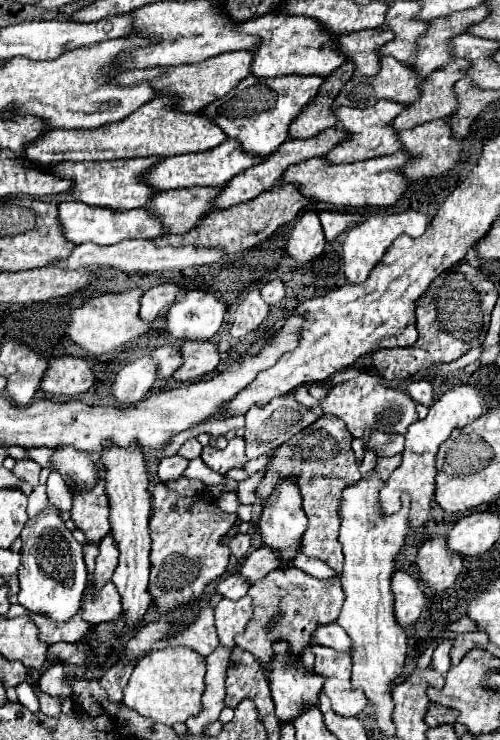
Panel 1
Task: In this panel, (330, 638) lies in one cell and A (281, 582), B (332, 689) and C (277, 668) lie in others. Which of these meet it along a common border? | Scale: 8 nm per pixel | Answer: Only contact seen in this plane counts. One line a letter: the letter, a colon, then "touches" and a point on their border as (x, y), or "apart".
A: touches (318, 627)
B: touches (330, 646)
C: apart

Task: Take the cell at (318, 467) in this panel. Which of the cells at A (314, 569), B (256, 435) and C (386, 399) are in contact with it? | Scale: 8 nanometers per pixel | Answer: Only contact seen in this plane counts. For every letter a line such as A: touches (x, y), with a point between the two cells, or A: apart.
A: touches (321, 560)
B: touches (308, 425)
C: touches (343, 421)

